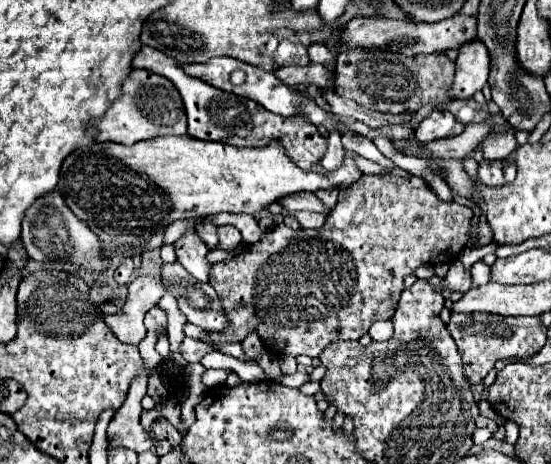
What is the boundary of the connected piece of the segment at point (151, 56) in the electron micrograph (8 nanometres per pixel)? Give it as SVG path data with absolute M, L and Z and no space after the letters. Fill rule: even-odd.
M143 46L133 60L133 68L145 68L149 72L167 76L177 86L189 120L189 136L195 136L199 140L225 142L241 148L261 148L269 144L269 140L281 140L281 146L285 148L287 156L301 170L311 170L315 164L321 162L321 158L327 152L327 138L321 136L319 130L313 128L313 124L309 124L309 120L301 120L301 116L297 116L297 120L285 120L283 116L265 112L265 108L261 108L261 104L253 100L221 92L199 78L191 78L181 70L181 66L175 64L173 58L165 56L155 48Z

